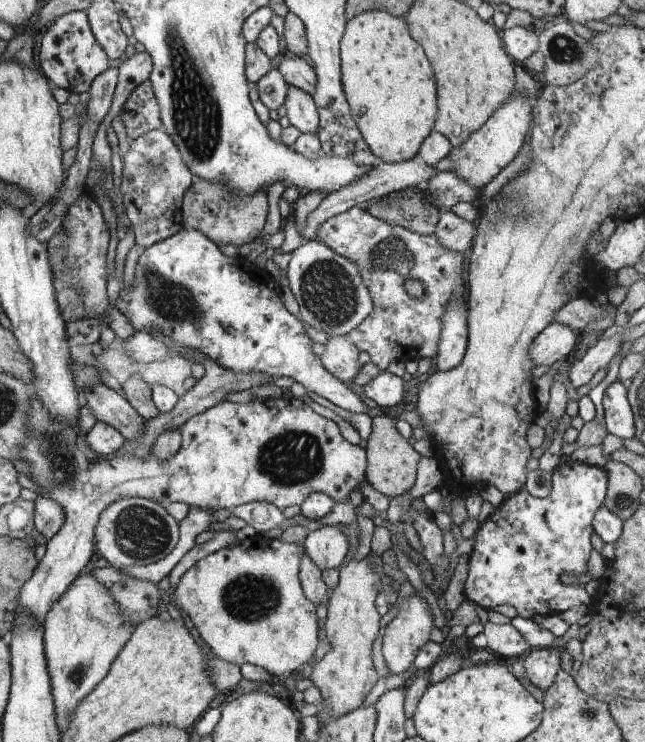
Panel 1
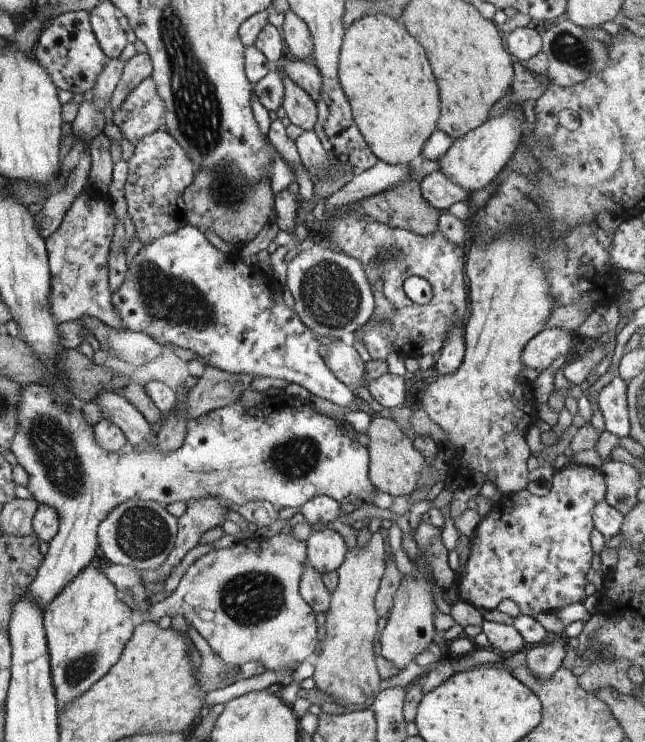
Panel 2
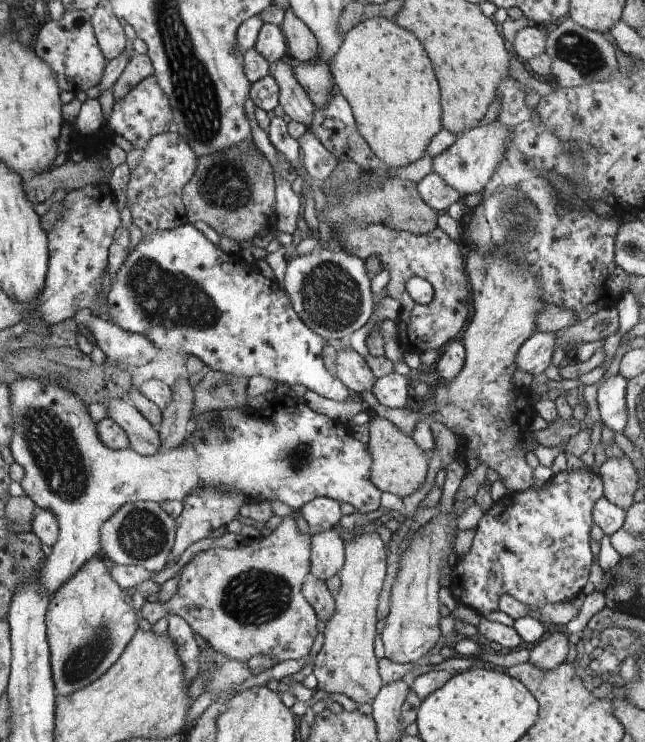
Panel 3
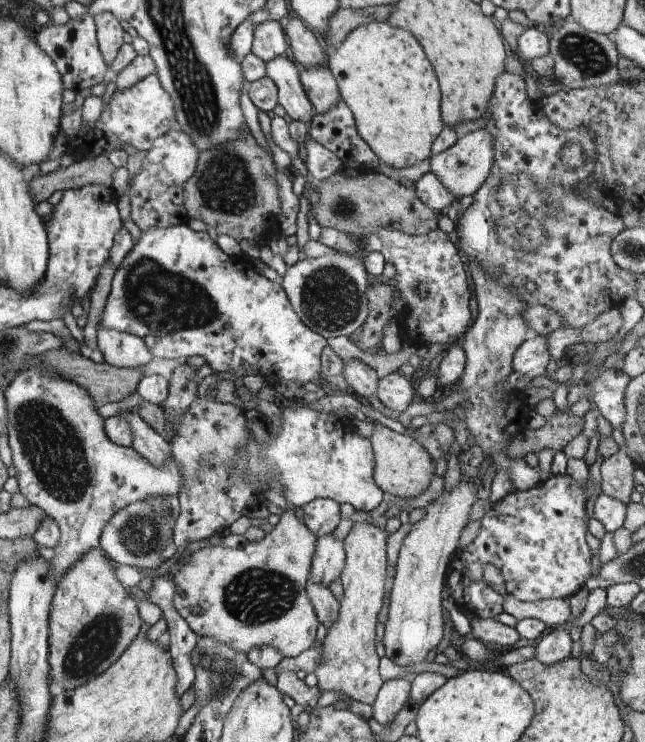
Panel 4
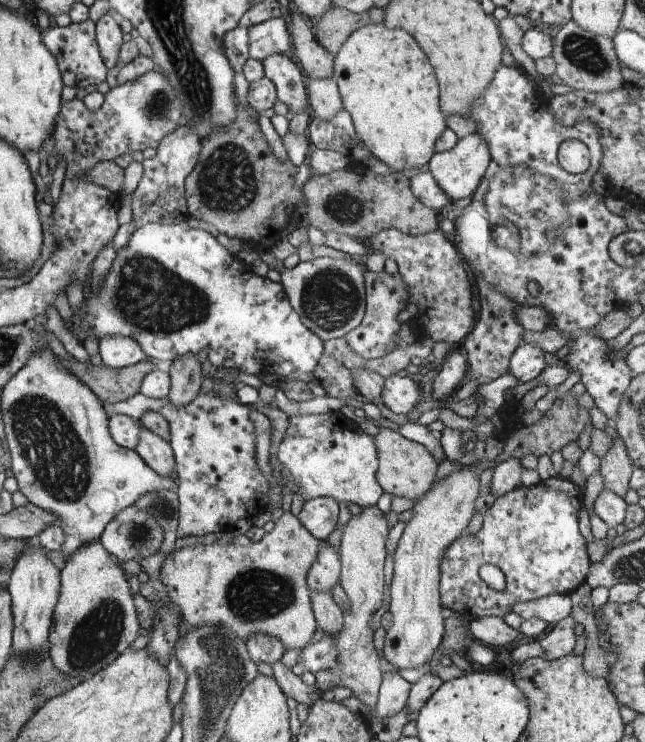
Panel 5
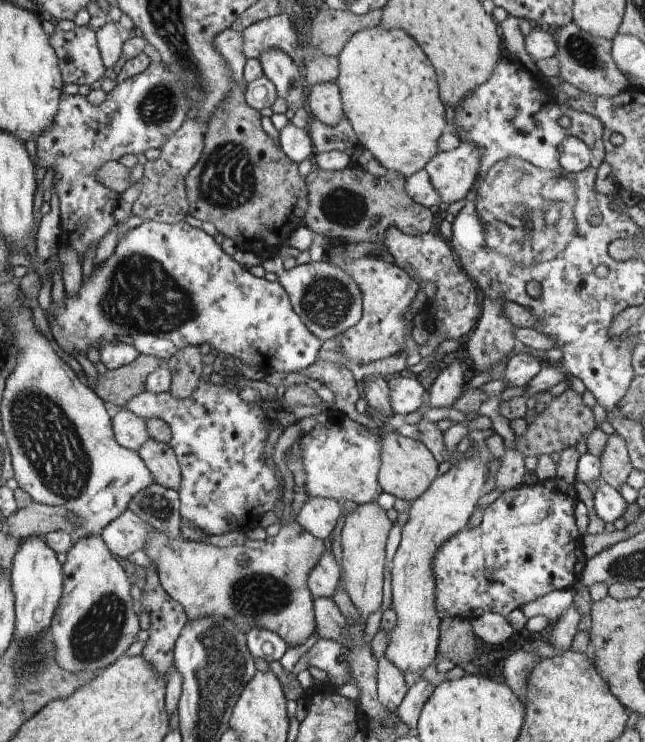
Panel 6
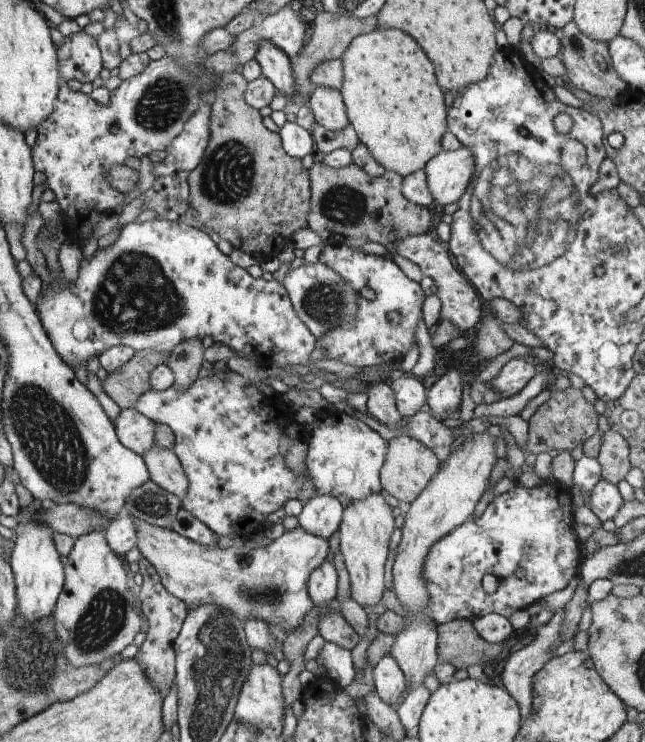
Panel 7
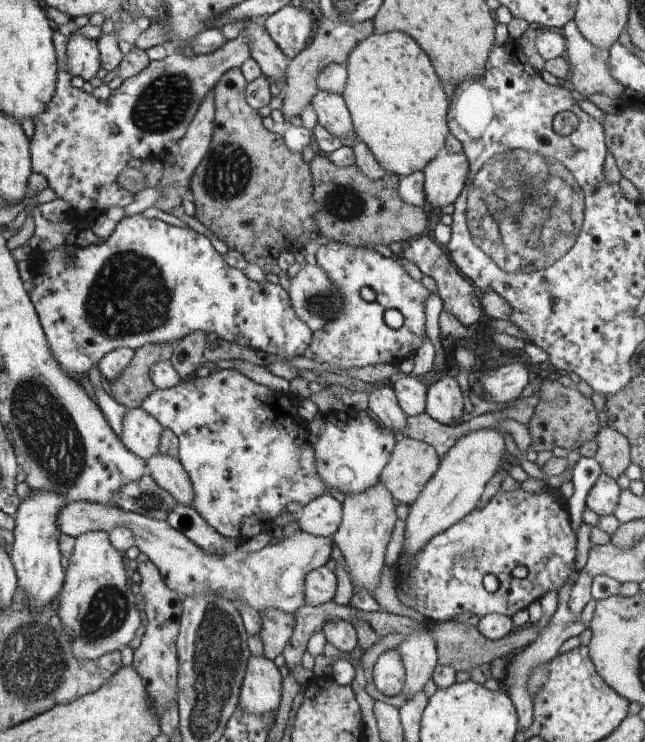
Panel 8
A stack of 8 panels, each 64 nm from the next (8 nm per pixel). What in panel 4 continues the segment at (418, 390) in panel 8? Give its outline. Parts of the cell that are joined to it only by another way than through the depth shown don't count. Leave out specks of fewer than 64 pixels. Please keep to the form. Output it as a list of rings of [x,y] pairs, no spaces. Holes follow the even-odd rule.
[[[397,372],[379,380],[376,396],[384,406],[403,412],[414,400],[414,388],[408,378]]]

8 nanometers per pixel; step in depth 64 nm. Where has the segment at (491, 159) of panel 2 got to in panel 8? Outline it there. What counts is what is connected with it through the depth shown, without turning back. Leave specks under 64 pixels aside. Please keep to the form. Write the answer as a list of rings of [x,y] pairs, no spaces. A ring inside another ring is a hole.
[[[443,151],[424,168],[424,191],[426,192],[430,206],[442,209],[444,206],[456,202],[456,199],[462,194],[462,190],[464,190],[464,184],[466,184],[469,173],[469,164],[470,162],[468,162],[468,158],[464,152],[449,154]]]

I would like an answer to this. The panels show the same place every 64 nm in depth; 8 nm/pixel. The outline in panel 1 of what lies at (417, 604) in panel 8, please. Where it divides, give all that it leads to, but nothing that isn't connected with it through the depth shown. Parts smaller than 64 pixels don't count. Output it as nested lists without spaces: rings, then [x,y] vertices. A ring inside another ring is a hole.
[[[568,460],[564,463],[560,463],[554,470],[552,475],[552,489],[548,496],[537,497],[534,494],[530,494],[527,489],[522,492],[517,492],[514,495],[509,495],[501,505],[495,507],[494,512],[489,515],[489,517],[480,524],[479,528],[475,532],[476,539],[474,540],[474,548],[471,551],[469,558],[469,573],[464,583],[464,594],[468,601],[472,601],[476,606],[480,606],[490,611],[496,606],[503,604],[511,604],[516,608],[517,614],[524,618],[531,618],[536,616],[536,614],[548,615],[558,615],[572,606],[588,606],[591,604],[591,596],[586,593],[584,585],[571,583],[565,584],[560,580],[560,576],[567,572],[568,574],[584,574],[587,572],[587,562],[590,558],[590,550],[592,550],[592,545],[590,544],[590,535],[593,533],[593,520],[596,511],[604,504],[607,495],[607,472],[600,468],[599,466],[592,466],[589,464],[584,464],[581,462],[576,462]]]

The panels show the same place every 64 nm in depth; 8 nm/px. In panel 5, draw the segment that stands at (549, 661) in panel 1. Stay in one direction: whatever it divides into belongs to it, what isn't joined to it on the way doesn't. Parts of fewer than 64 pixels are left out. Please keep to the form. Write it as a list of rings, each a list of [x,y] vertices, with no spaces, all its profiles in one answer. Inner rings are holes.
[[[571,617],[551,627],[545,636],[539,639],[546,660],[558,660],[568,656],[575,645],[574,627],[577,624]]]

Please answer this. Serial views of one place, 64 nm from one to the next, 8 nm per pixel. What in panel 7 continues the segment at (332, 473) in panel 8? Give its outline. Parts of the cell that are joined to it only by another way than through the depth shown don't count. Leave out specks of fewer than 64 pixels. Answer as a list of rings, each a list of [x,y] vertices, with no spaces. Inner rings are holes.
[[[335,409],[317,412],[307,427],[304,439],[308,443],[308,456],[305,464],[317,495],[344,496],[352,501],[382,492],[379,473],[387,461],[388,441],[378,432],[360,418]]]

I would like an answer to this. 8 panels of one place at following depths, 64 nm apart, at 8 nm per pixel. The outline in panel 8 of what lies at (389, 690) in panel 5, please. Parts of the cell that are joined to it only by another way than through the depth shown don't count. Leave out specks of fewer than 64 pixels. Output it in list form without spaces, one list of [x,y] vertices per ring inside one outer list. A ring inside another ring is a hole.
[[[388,650],[378,658],[372,677],[373,684],[384,696],[392,697],[402,692],[405,672],[398,650]]]

